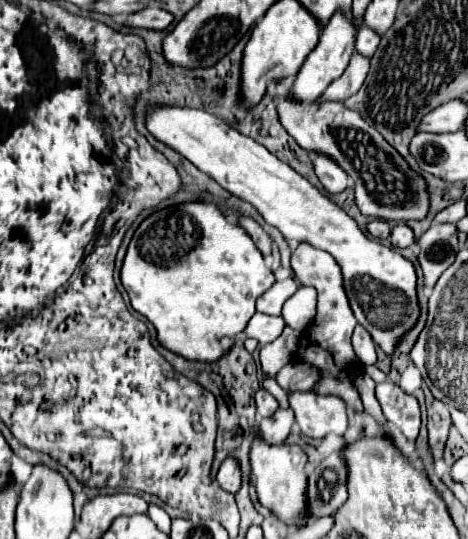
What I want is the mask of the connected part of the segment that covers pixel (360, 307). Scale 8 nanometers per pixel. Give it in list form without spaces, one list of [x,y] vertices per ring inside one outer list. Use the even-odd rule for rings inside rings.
[[[151,105],[145,127],[149,133],[213,177],[223,189],[251,203],[265,223],[277,227],[285,239],[307,241],[331,253],[343,269],[345,291],[357,321],[369,331],[375,345],[391,355],[401,337],[419,321],[417,275],[409,259],[377,241],[371,241],[341,207],[319,193],[305,177],[279,161],[263,145],[229,127],[223,119],[193,107]]]

